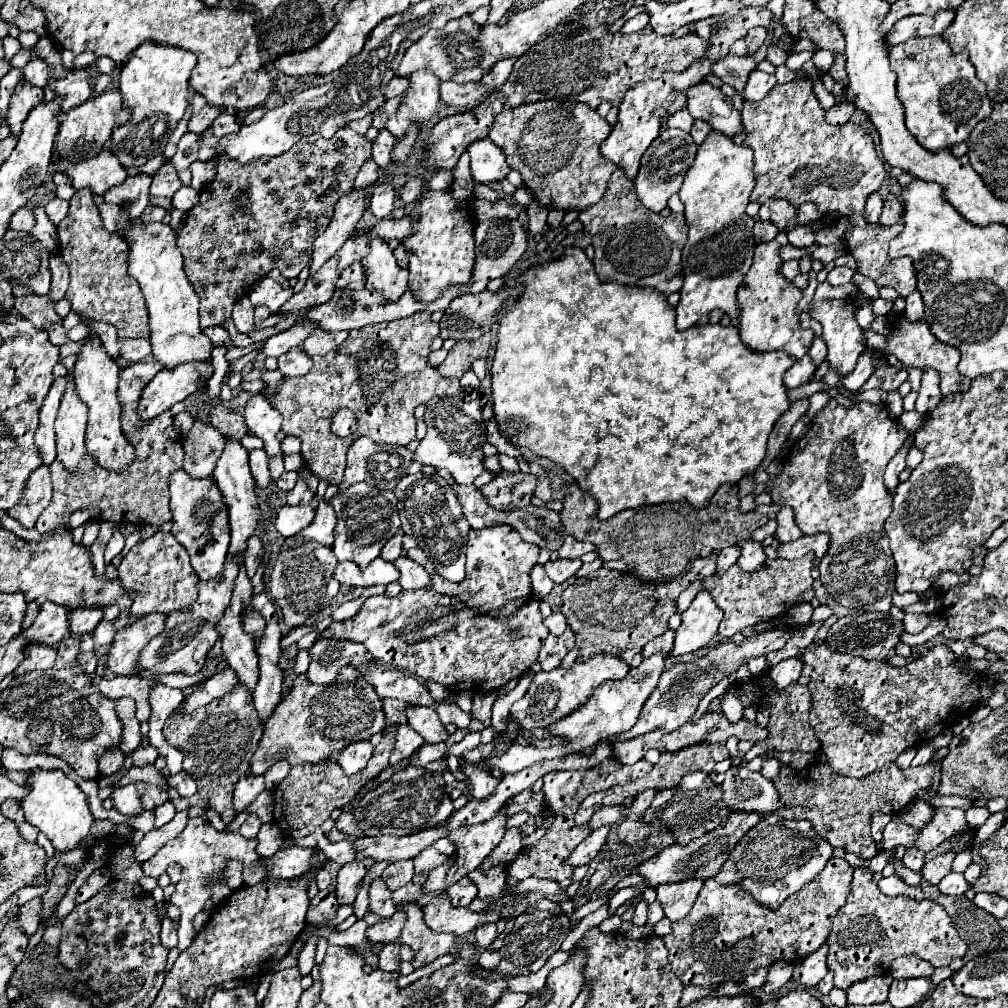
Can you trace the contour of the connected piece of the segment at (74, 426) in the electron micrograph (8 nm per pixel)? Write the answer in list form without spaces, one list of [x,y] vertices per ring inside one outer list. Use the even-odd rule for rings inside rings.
[[[74,383],[66,389],[60,401],[58,417],[56,417],[56,459],[64,465],[66,471],[74,473],[82,457],[86,455],[84,431],[86,431],[86,415],[88,409],[78,399]]]

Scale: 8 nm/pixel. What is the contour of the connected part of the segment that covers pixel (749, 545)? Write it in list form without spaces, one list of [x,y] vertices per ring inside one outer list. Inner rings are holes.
[[[742,541],[738,543],[742,547],[742,555],[738,557],[738,565],[744,571],[758,571],[764,567],[766,563],[766,553],[764,553],[764,545],[758,541]]]

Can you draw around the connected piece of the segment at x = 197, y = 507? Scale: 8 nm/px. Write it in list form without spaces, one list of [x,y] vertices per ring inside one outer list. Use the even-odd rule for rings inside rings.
[[[182,469],[170,477],[170,507],[172,507],[172,533],[182,543],[190,555],[192,567],[200,581],[210,581],[224,569],[224,559],[230,543],[228,515],[224,513],[224,501],[212,477],[192,479]],[[204,515],[204,517],[202,517]],[[210,515],[210,519],[206,519]]]

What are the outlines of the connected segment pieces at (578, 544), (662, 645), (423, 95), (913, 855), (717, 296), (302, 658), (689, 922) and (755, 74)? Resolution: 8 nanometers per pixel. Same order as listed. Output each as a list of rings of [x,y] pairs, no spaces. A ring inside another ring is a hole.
[[[568,535],[566,541],[564,541],[564,545],[562,545],[560,551],[558,551],[558,557],[560,557],[560,559],[576,559],[576,557],[588,553],[588,551],[594,551],[594,549],[596,549],[594,545],[584,543],[584,541],[578,541],[578,539],[574,539],[572,535]]]
[[[668,629],[666,633],[662,633],[662,635],[658,635],[658,637],[654,637],[654,639],[650,641],[650,643],[642,649],[642,655],[644,655],[644,657],[654,655],[654,653],[664,653],[664,655],[668,655],[670,649],[672,649],[672,643],[674,643],[674,631]]]
[[[420,71],[408,79],[410,79],[410,87],[404,103],[400,105],[398,113],[386,121],[386,129],[396,139],[402,139],[412,125],[414,127],[426,125],[430,117],[436,113],[440,103],[440,95],[438,95],[440,79],[436,79],[434,73]]]
[[[916,847],[906,849],[906,853],[903,857],[903,863],[911,871],[920,873],[922,865],[924,865],[924,851],[920,851],[920,849],[916,849]]]
[[[712,131],[706,141],[698,147],[694,165],[684,177],[680,199],[684,203],[684,217],[688,225],[688,241],[682,249],[682,273],[684,285],[680,289],[680,301],[676,305],[676,329],[684,331],[696,325],[696,321],[708,315],[712,309],[722,309],[732,317],[732,325],[736,325],[736,289],[744,275],[752,265],[752,247],[754,235],[752,225],[754,219],[746,215],[748,197],[754,189],[754,171],[752,171],[752,149],[734,145],[730,137]]]
[[[300,650],[297,654],[293,671],[296,675],[306,673],[312,661],[309,650]]]
[[[832,857],[812,883],[792,893],[778,909],[756,903],[744,889],[720,885],[714,879],[704,881],[690,913],[674,921],[672,933],[664,937],[674,975],[684,985],[712,987],[726,981],[740,983],[748,973],[780,959],[802,961],[828,939],[832,917],[850,893],[852,873],[854,869],[844,859]]]
[[[754,69],[750,75],[748,75],[748,81],[746,81],[746,87],[744,87],[744,99],[750,99],[750,101],[760,101],[772,87],[776,85],[776,77],[774,75],[768,75],[760,69]]]

